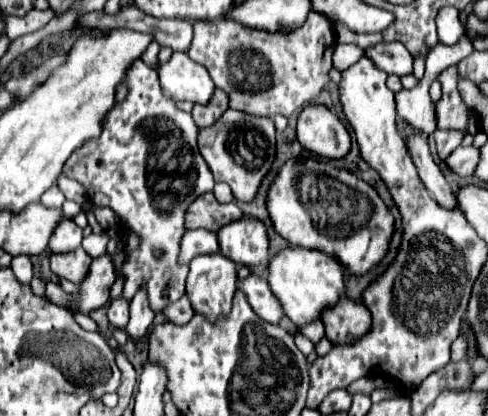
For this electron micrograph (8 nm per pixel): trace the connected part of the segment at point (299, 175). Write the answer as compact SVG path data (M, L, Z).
M303 160L295 170L295 164L287 162L277 172L267 196L267 208L275 230L293 246L319 250L329 256L335 256L339 262L343 262L345 270L351 276L367 274L389 252L389 244L395 232L395 218L373 186L369 186L365 180L361 180L361 190L357 186L359 186L359 178L355 174L333 168L331 164L317 162L317 160Z

